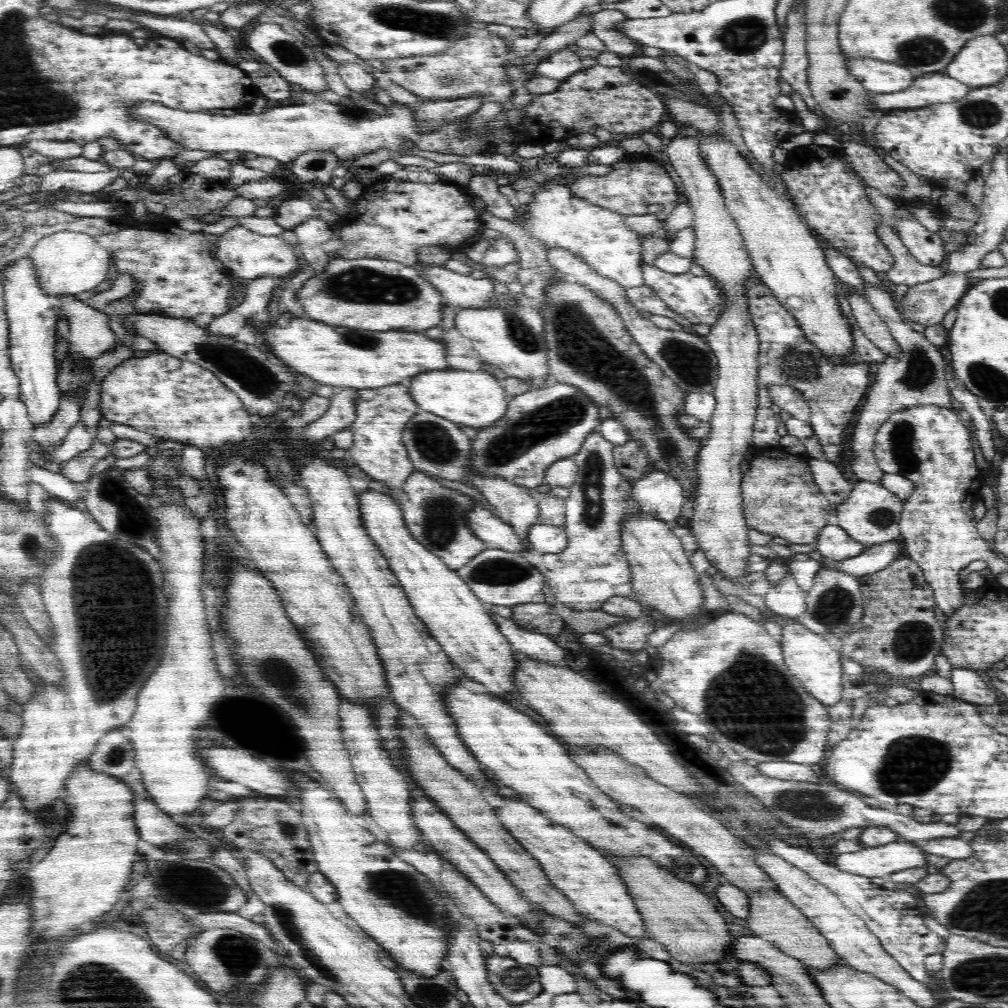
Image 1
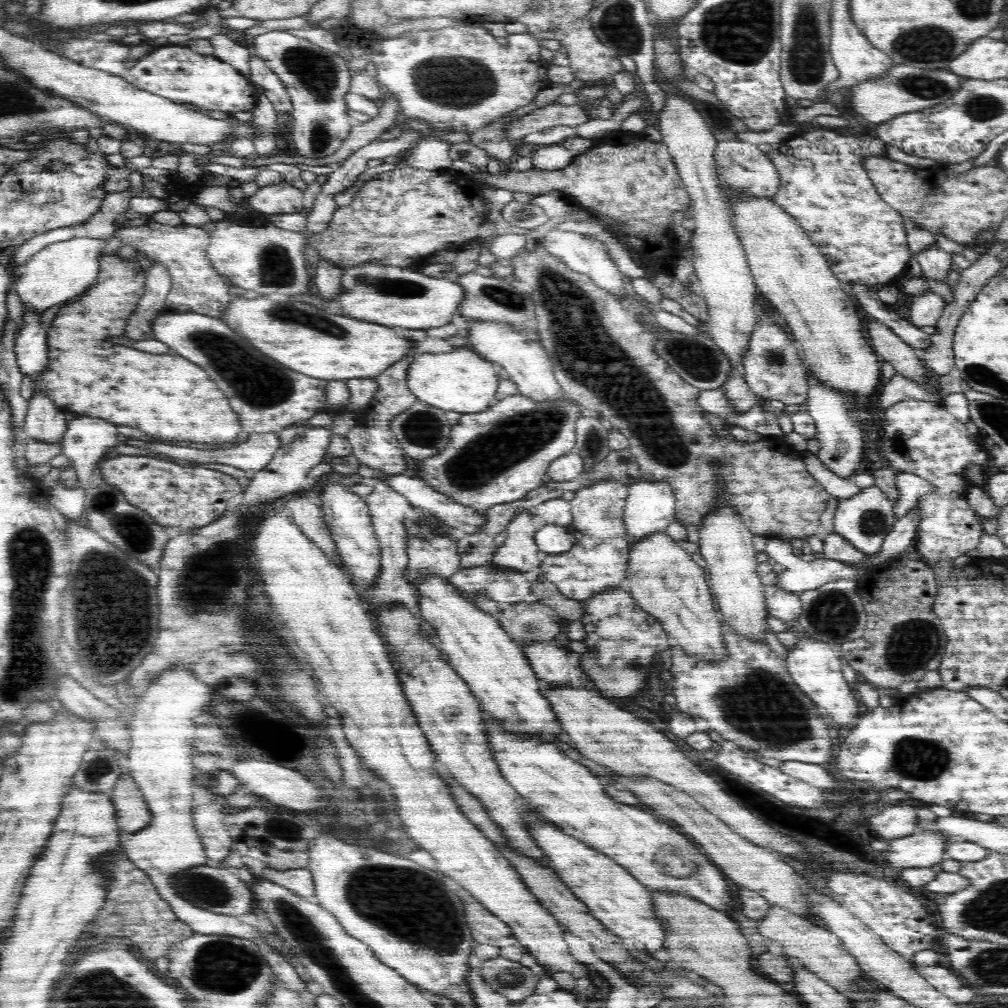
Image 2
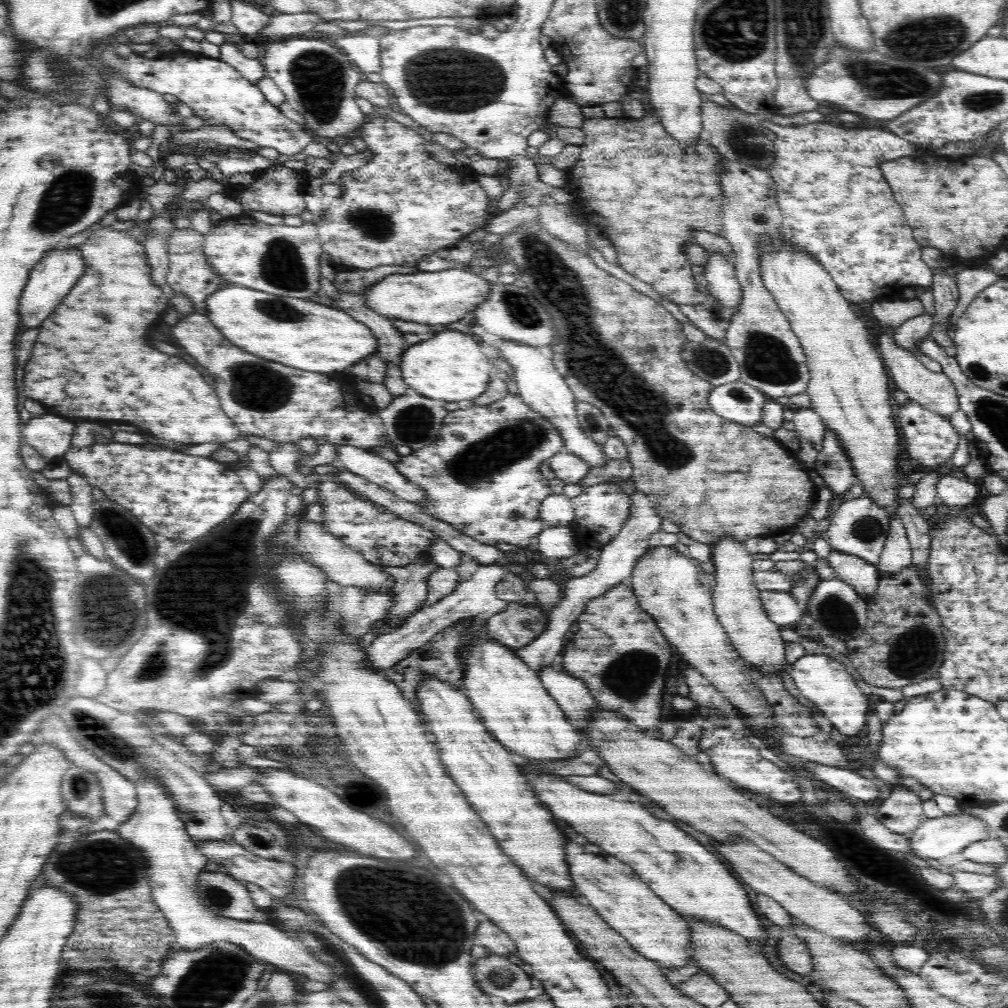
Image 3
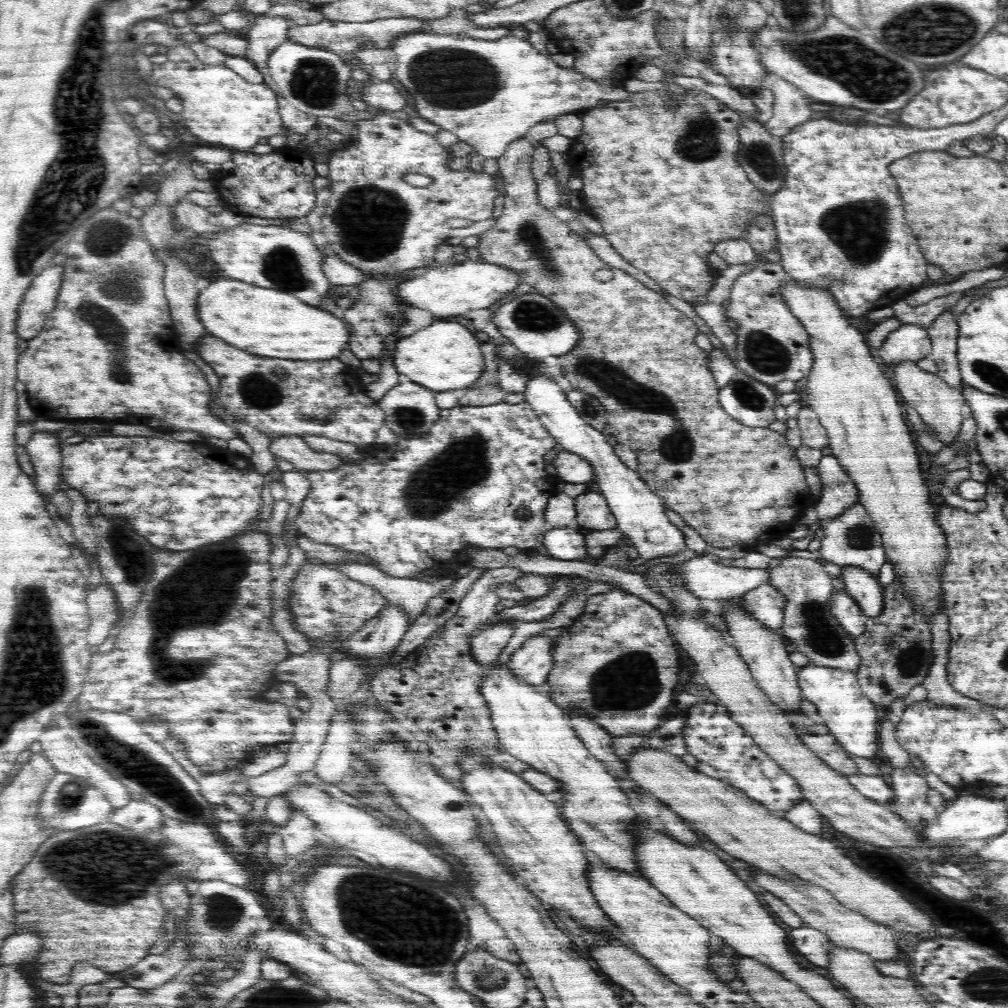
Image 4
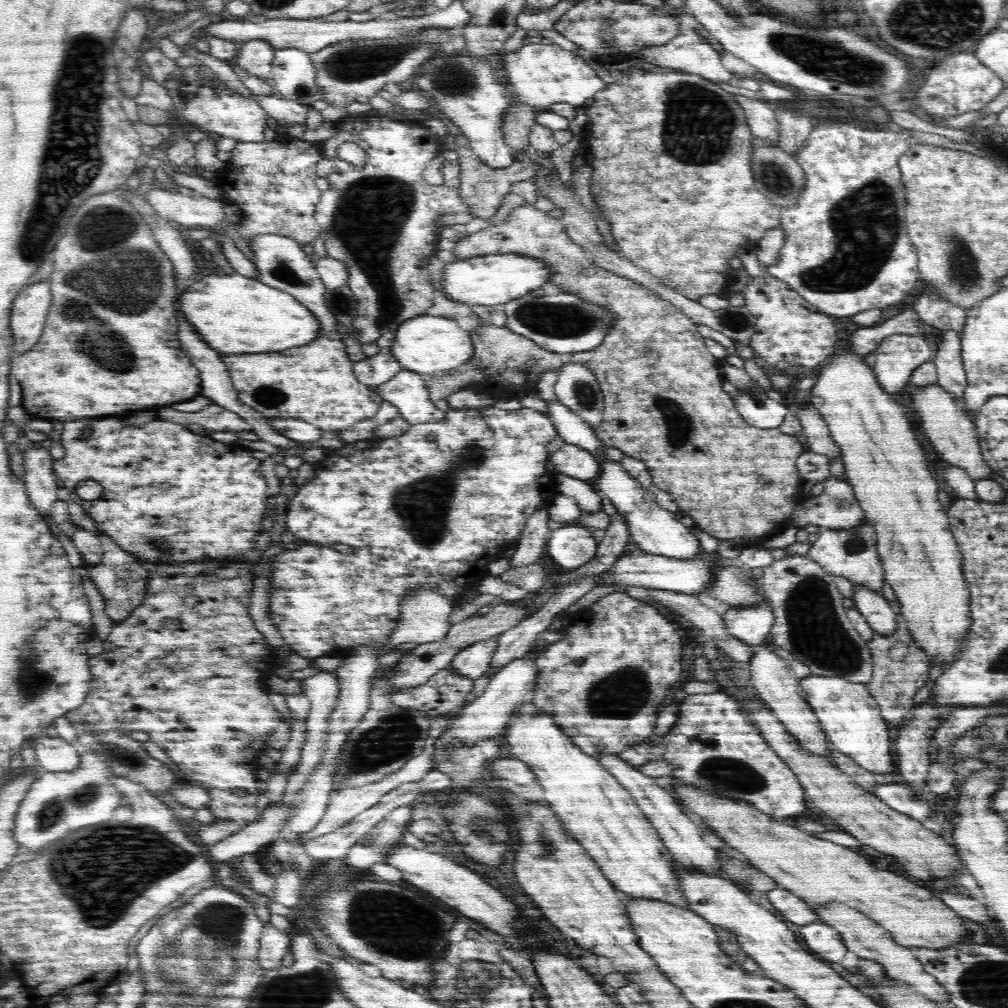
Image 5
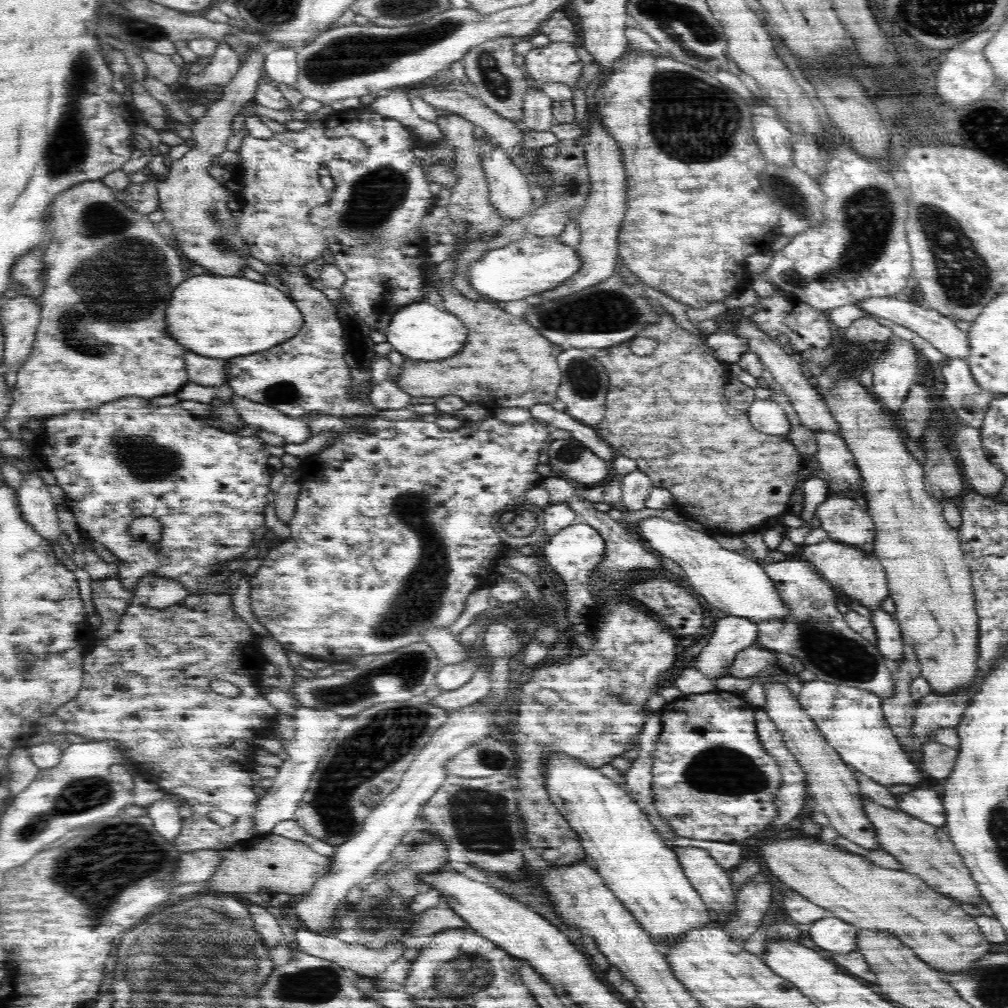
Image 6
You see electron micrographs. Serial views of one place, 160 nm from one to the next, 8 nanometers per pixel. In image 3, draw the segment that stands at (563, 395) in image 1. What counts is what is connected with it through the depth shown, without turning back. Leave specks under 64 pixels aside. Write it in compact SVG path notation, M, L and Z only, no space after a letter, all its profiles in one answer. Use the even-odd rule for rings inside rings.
M512 393L486 406L470 403L464 409L447 412L442 426L436 442L420 450L412 450L394 463L400 474L425 491L427 498L418 506L478 542L491 545L507 542L520 548L536 544L538 534L546 527L540 519L539 508L552 494L549 481L541 474L540 466L565 449L560 431L550 424L548 417L537 413L520 395Z

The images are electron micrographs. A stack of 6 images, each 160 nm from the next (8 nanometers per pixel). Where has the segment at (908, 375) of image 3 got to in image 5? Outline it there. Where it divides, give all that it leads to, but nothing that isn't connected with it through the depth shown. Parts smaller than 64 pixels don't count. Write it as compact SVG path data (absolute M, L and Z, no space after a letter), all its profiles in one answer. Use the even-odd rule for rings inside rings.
M927 384L914 387L910 391L912 408L918 414L926 436L934 445L944 461L962 468L973 480L990 480L994 477L992 469L982 457L979 440L975 435L975 423L964 415L964 410L958 405L958 399L948 393L938 384Z

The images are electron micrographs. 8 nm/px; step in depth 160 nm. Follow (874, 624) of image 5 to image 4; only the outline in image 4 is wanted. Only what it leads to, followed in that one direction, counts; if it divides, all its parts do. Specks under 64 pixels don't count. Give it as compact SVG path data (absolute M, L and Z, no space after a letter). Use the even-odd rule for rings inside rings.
M841 567L845 591L850 594L864 614L875 617L884 608L884 592L880 581L872 573L856 567Z

